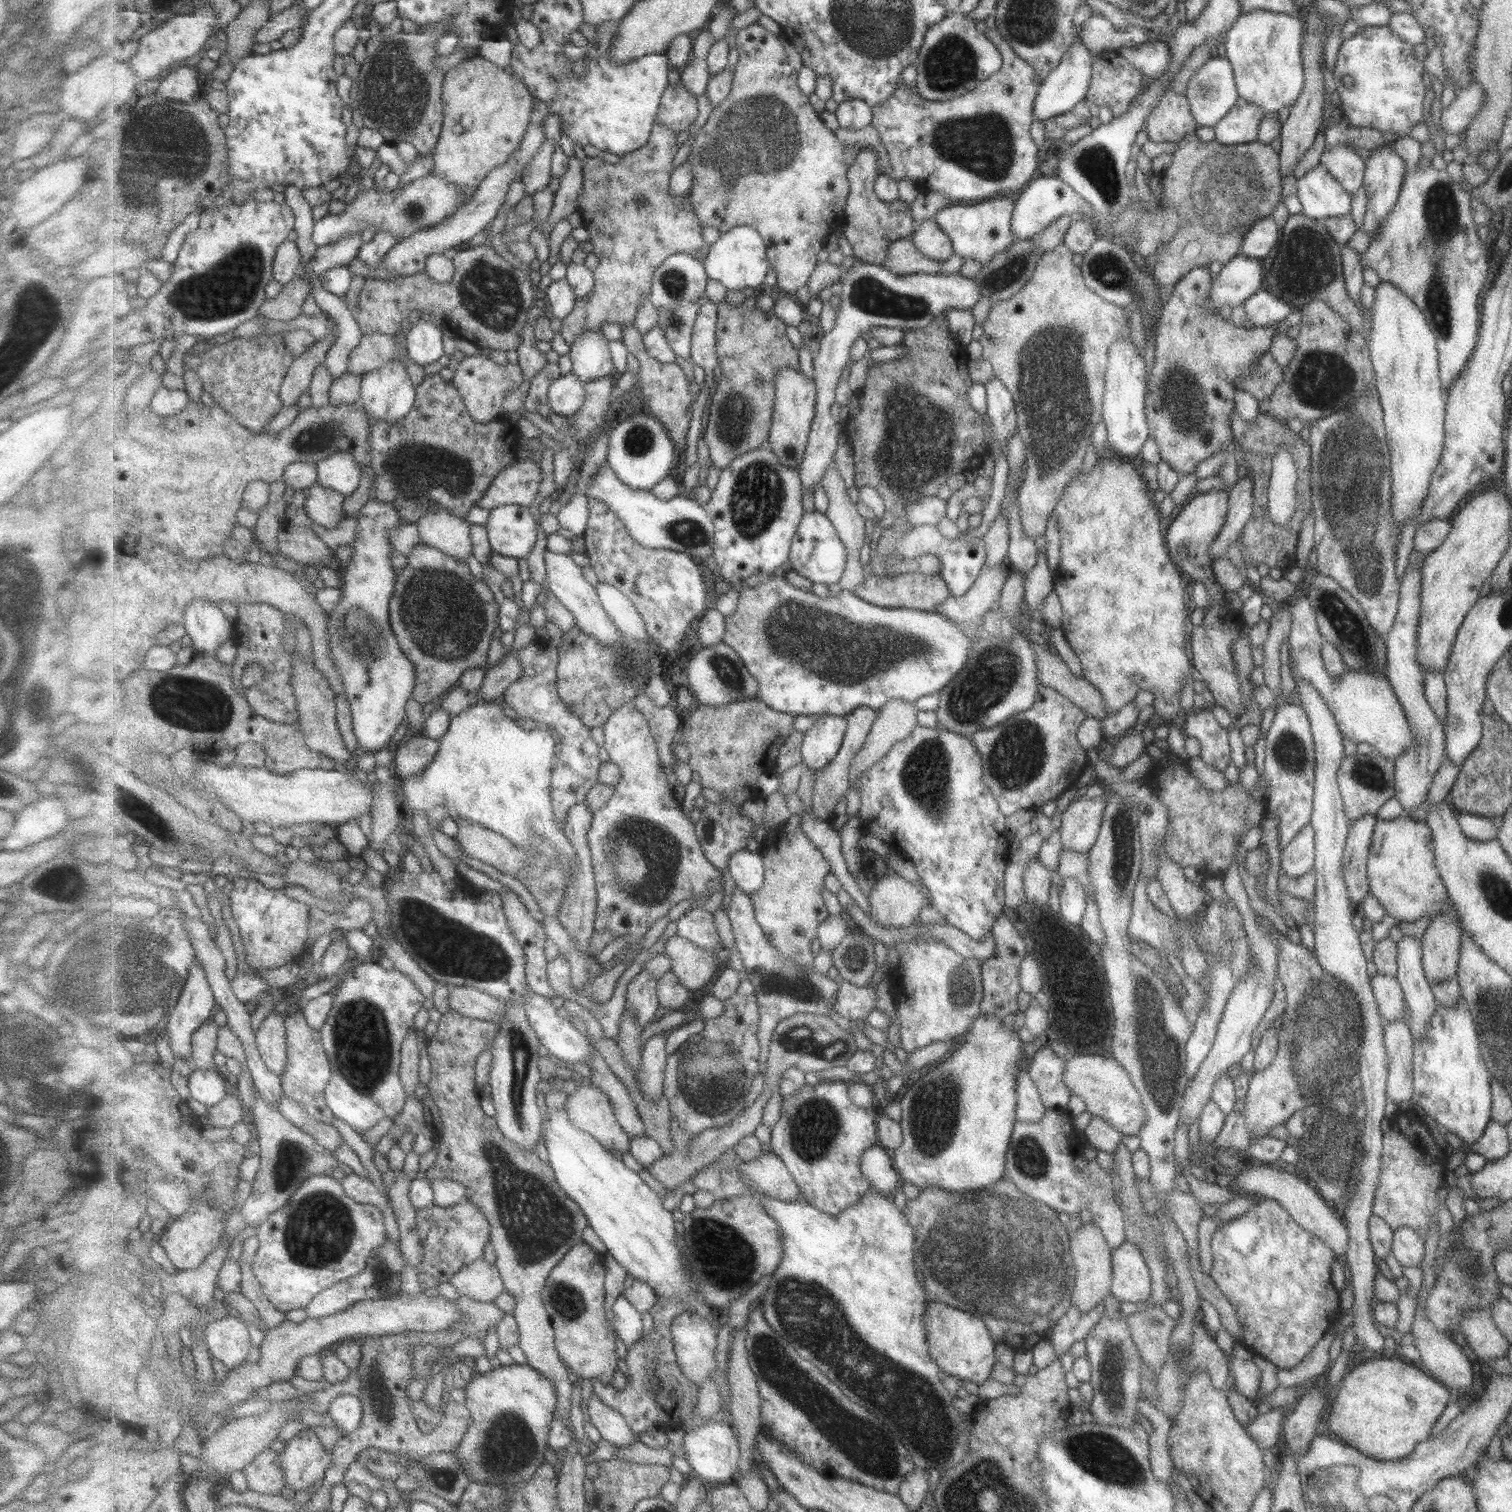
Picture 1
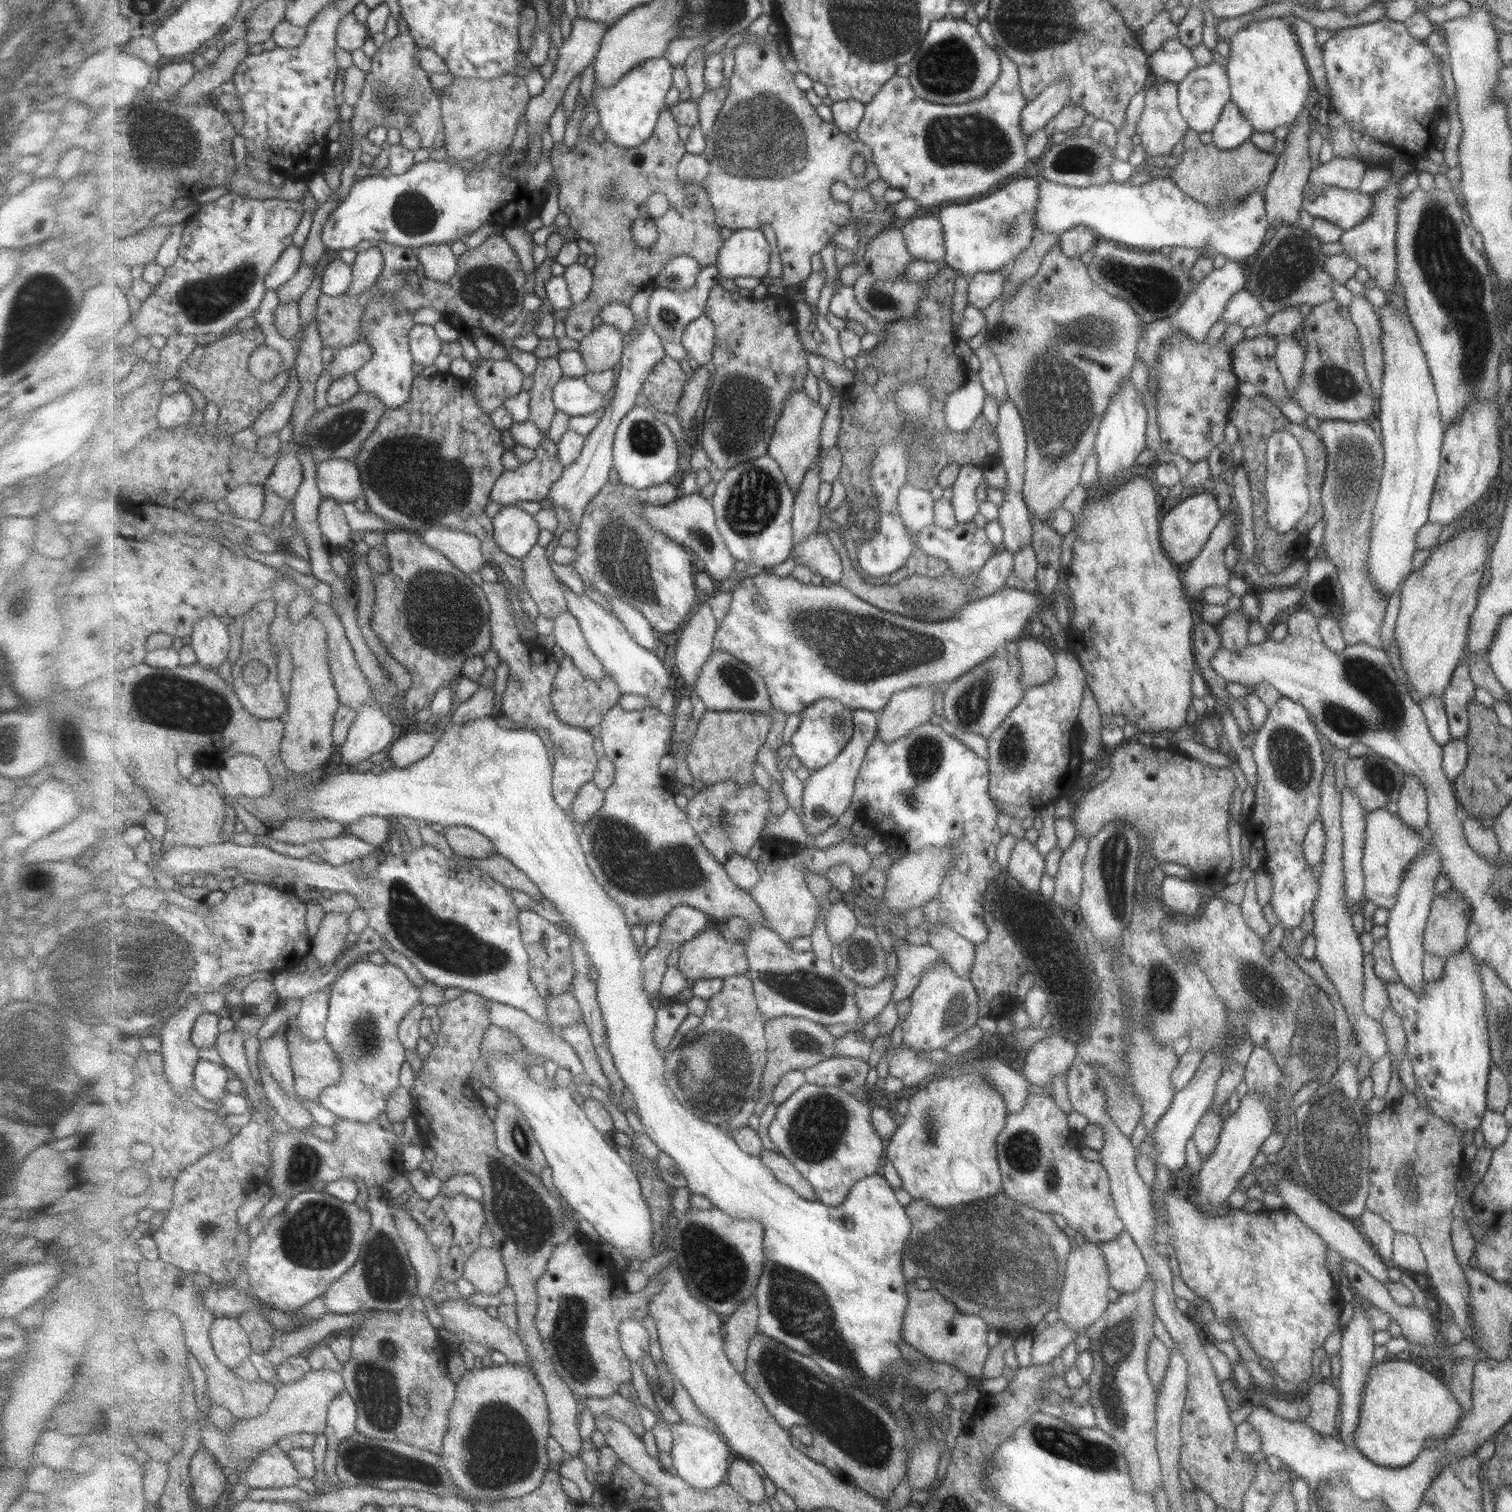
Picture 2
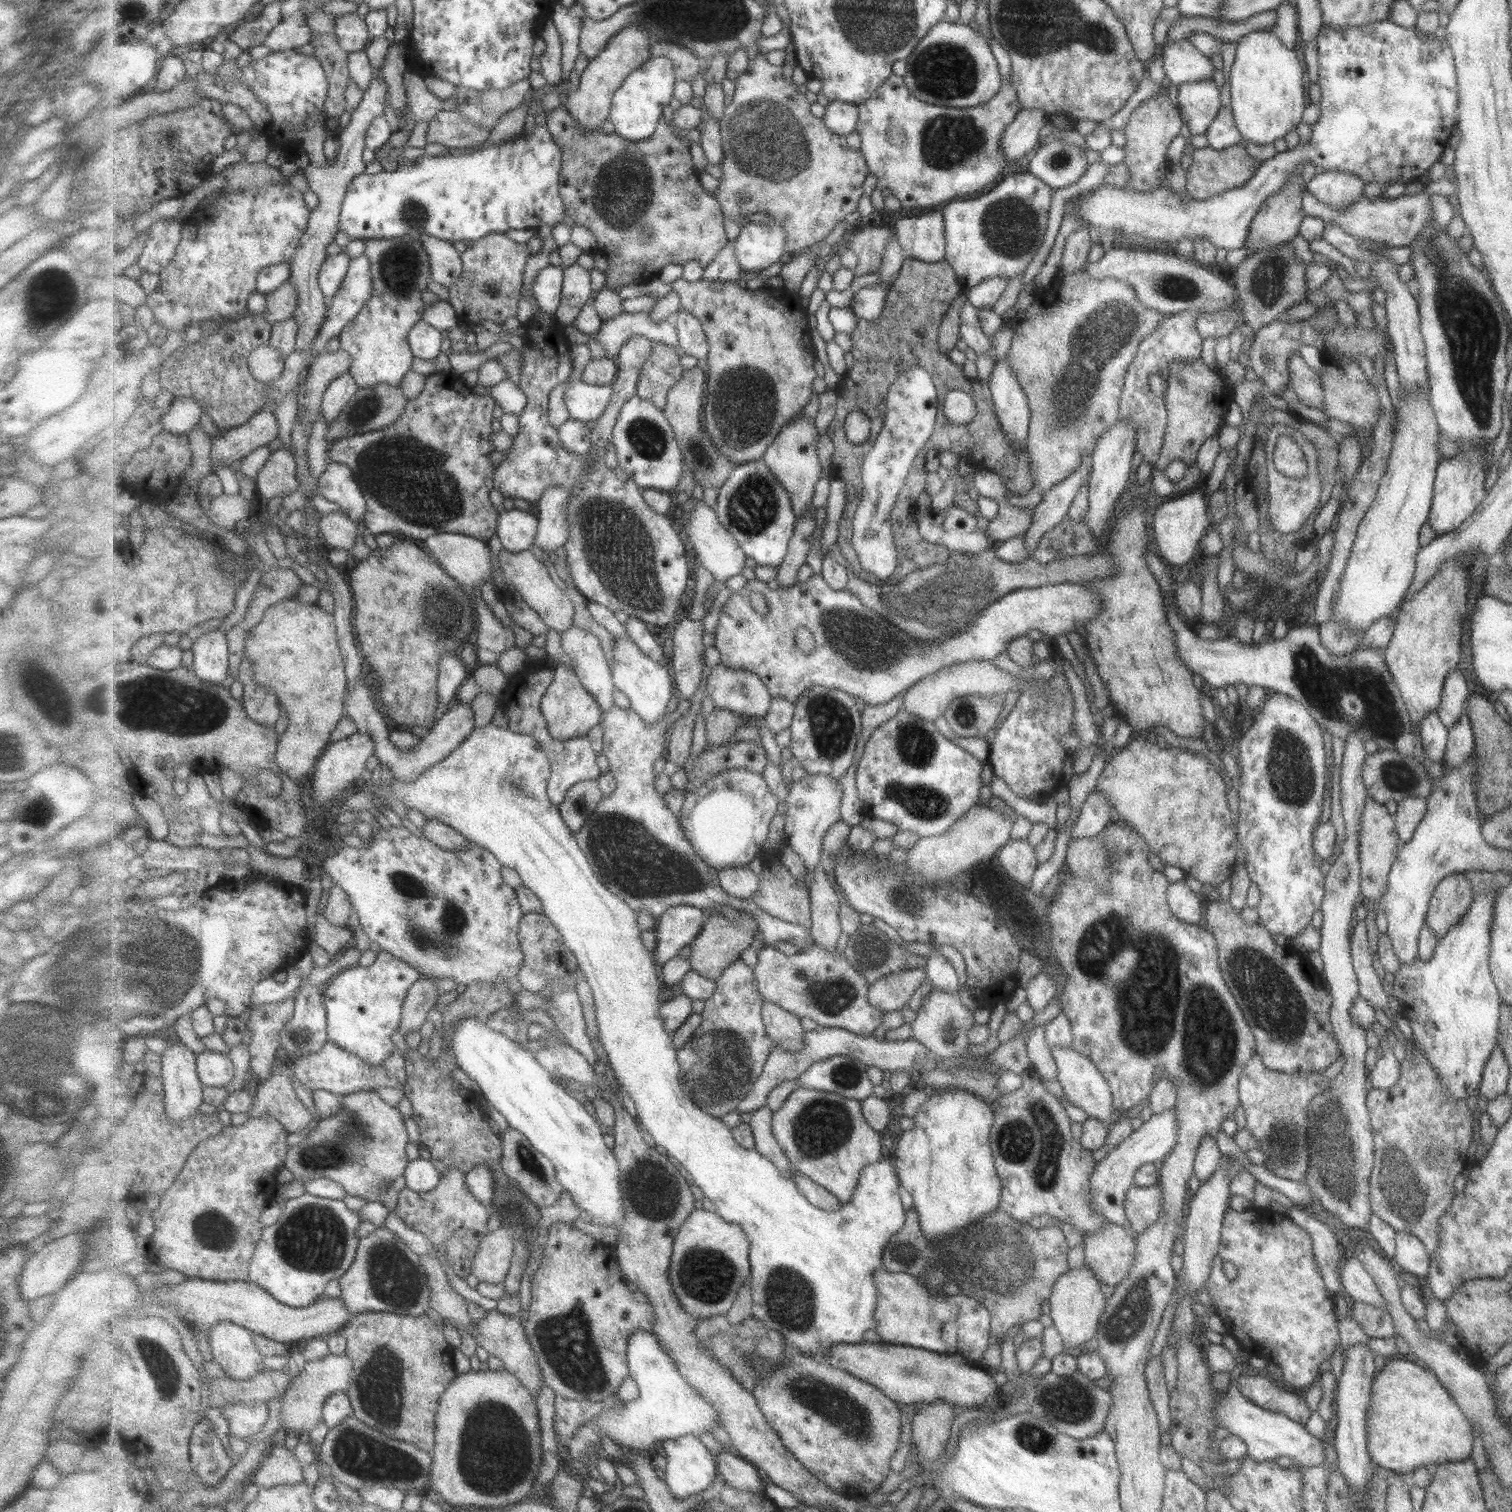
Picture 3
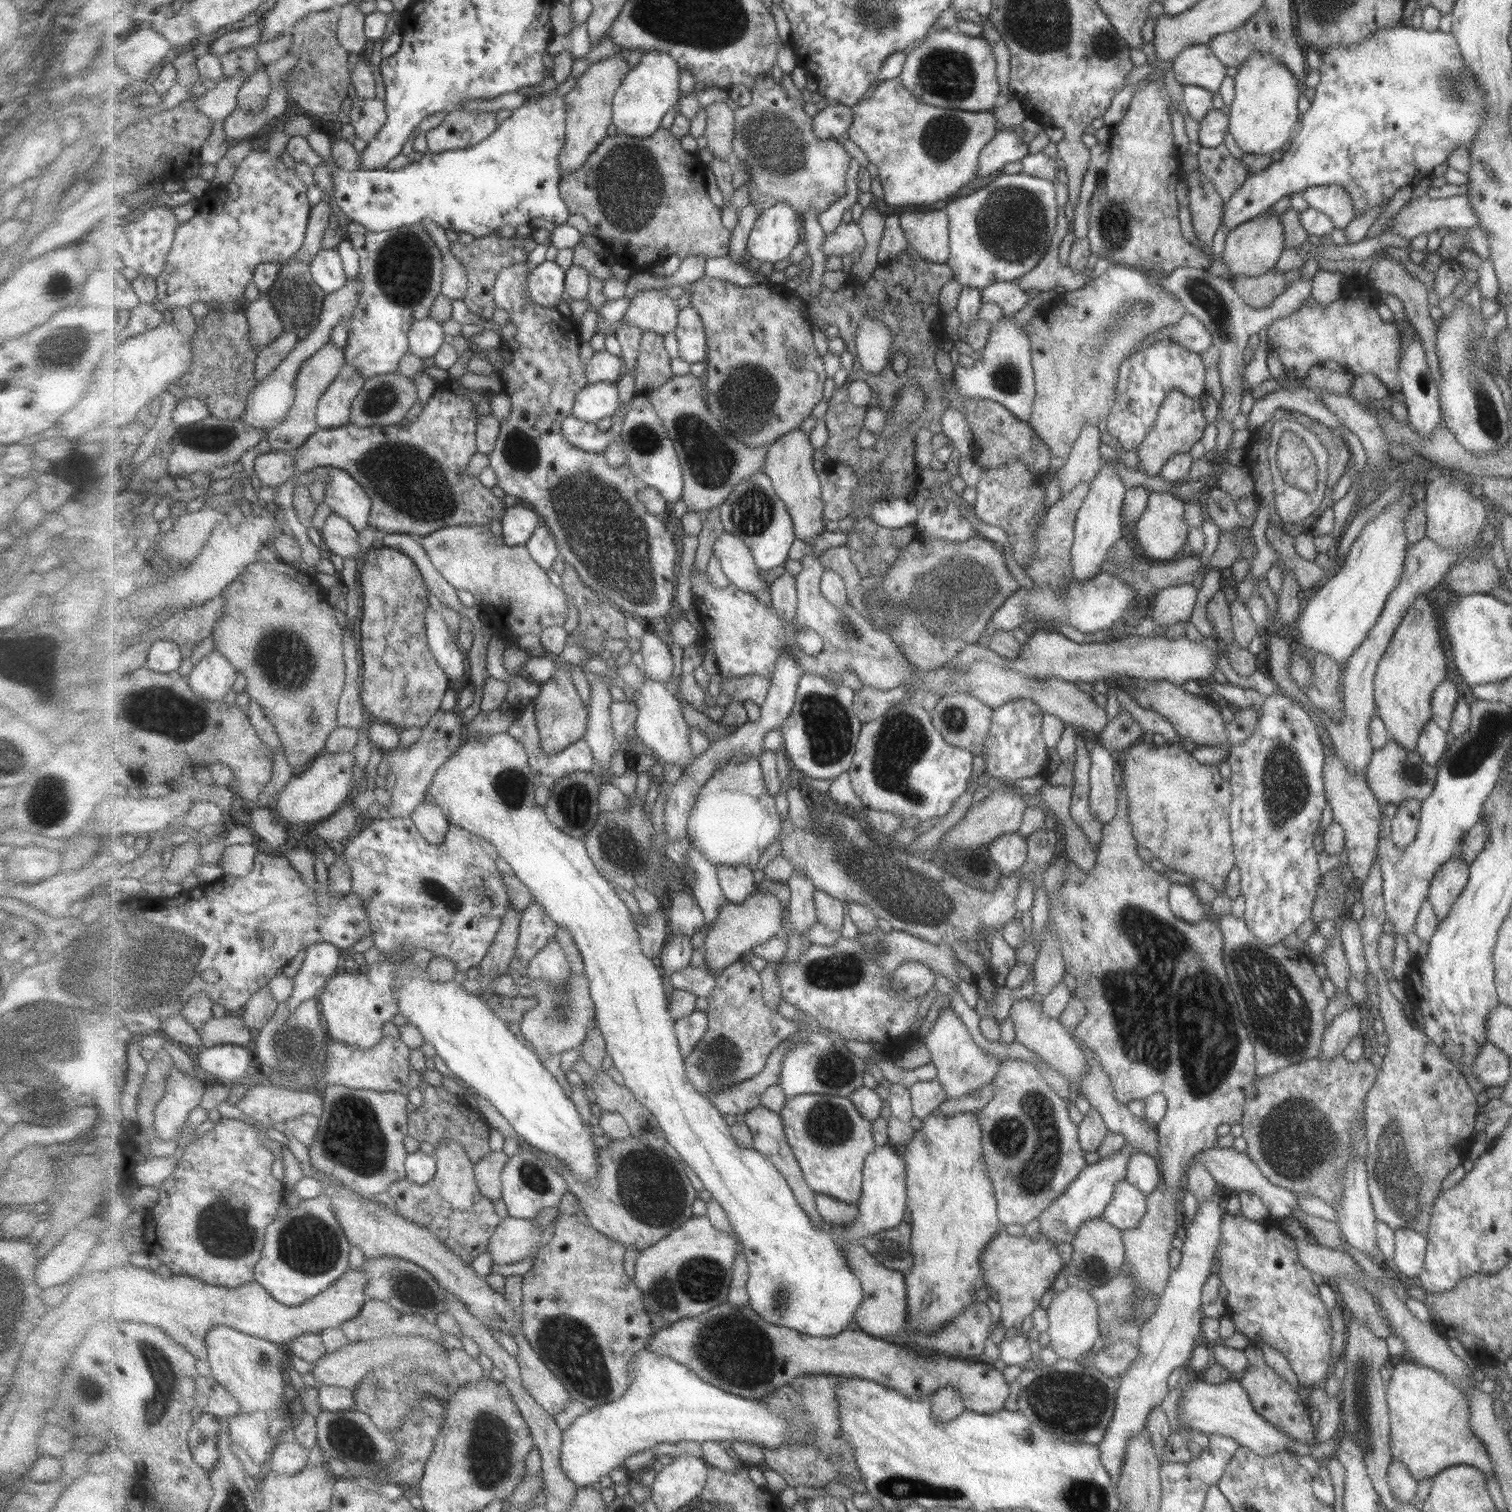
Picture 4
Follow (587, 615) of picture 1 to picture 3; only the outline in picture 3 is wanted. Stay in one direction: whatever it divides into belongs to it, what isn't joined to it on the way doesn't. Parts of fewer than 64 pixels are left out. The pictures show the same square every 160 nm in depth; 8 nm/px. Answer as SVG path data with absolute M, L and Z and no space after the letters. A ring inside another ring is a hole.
M627 633L613 638L612 675L616 690L629 697L632 704L629 709L636 712L649 728L653 728L659 722L663 722L665 716L670 714L667 712L667 704L673 695L677 695L671 667L667 663L653 660L633 642Z

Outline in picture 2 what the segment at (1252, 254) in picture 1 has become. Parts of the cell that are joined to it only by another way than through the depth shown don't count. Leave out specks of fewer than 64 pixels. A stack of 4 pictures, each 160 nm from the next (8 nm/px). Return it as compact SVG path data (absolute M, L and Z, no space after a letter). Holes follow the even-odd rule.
M1155 176L1139 186L1129 182L1115 183L1111 180L1103 186L1087 186L1075 188L1069 185L1061 186L1053 181L1038 178L1038 195L1034 212L1034 227L1044 233L1053 233L1057 236L1076 226L1086 226L1095 233L1098 240L1118 242L1127 246L1127 249L1141 253L1159 252L1162 247L1203 248L1208 256L1213 258L1223 256L1227 261L1239 261L1251 256L1261 246L1261 242L1268 230L1268 220L1264 213L1262 195L1258 192L1244 198L1243 202L1234 204L1232 208L1207 208L1204 204L1185 196L1169 177Z

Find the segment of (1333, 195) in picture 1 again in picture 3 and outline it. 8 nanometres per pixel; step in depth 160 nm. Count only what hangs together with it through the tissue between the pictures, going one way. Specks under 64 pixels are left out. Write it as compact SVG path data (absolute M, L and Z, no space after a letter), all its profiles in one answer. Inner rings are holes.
M1304 191L1301 195L1300 207L1304 216L1318 218L1324 224L1334 224L1345 235L1351 236L1355 240L1375 241L1377 244L1385 244L1387 248L1409 247L1411 241L1417 238L1417 233L1420 233L1419 229L1423 223L1431 217L1429 199L1422 192L1401 195L1394 199L1384 199L1379 196L1371 200L1362 196L1344 209L1334 209L1320 203L1314 196Z

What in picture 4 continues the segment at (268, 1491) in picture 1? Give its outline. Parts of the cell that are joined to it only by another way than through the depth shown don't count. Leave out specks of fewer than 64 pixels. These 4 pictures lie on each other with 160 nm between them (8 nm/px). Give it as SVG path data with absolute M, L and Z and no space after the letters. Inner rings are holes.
M296 1439L279 1442L272 1452L270 1470L281 1476L297 1474L307 1467L308 1452L308 1448L301 1446Z

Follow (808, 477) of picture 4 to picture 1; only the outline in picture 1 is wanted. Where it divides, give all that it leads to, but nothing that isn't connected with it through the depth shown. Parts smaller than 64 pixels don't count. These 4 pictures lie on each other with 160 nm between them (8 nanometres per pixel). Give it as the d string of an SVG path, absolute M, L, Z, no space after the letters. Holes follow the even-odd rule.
M783 369L780 372L775 382L777 398L768 440L782 463L797 469L805 456L812 424L816 418L817 386L811 378L807 378L797 369Z

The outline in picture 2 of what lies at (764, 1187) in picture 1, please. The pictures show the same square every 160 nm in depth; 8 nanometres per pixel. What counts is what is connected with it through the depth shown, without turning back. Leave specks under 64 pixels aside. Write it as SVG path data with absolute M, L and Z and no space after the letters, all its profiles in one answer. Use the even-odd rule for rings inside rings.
M765 1151L760 1157L764 1161L765 1166L770 1168L771 1172L777 1177L777 1180L789 1185L797 1195L804 1197L806 1200L819 1200L810 1182L786 1156L775 1151Z

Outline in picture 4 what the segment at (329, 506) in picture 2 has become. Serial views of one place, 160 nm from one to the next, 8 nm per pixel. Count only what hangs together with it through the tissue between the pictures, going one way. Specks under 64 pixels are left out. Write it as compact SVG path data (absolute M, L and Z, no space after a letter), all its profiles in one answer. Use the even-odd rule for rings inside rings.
M331 513L319 531L323 542L328 546L329 554L343 558L361 557L359 550L359 532L348 520Z

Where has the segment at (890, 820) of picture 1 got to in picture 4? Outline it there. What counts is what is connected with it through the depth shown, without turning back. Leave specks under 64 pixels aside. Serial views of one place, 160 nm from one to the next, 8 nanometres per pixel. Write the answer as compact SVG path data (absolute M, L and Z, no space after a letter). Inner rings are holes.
M907 701L893 706L885 717L863 724L856 747L852 767L848 771L855 793L866 810L890 812L903 819L916 818L919 825L931 818L947 816L951 805L968 790L973 776L974 755L963 748L948 744L941 732L935 728L929 713L919 702Z

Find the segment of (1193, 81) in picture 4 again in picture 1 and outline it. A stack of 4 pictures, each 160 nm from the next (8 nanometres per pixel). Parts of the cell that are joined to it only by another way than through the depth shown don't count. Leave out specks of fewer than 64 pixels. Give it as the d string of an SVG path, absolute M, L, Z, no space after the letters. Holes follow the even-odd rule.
M1147 42L1135 47L1121 47L1118 55L1130 64L1146 81L1157 78L1170 61L1169 46L1165 42Z

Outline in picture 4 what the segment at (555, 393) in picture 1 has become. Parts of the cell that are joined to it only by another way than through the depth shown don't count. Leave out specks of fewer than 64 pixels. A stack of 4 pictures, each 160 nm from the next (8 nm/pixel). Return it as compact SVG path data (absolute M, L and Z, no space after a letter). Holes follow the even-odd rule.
M613 383L588 385L577 394L572 415L579 420L595 423L606 416L613 416L619 406L619 390Z

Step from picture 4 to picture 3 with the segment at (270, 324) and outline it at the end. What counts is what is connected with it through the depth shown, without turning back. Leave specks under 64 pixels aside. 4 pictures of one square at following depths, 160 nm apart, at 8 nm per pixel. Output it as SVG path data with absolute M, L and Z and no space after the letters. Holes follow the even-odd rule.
M288 281L277 290L267 294L266 301L266 312L263 318L271 326L275 326L275 324L281 324L281 322L293 318L299 302L299 293L295 286Z

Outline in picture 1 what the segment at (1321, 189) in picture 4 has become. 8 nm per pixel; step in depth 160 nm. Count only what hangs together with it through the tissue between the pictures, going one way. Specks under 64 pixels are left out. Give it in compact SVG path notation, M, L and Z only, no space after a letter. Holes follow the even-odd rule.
M1336 144L1326 146L1319 157L1319 165L1350 195L1362 187L1364 162L1351 147Z

